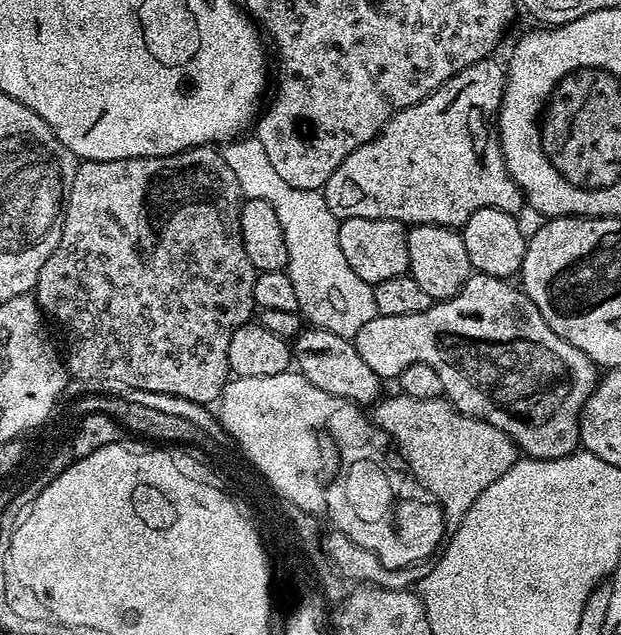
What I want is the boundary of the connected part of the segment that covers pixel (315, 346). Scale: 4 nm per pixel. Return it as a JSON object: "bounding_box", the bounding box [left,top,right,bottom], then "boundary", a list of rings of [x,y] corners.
{"bounding_box":[291,326,382,405],"boundary":[[[309,326],[307,329],[301,330],[300,334],[296,336],[291,344],[291,349],[295,370],[304,375],[306,381],[310,381],[310,385],[318,385],[318,389],[322,389],[322,393],[330,393],[334,397],[348,399],[351,403],[357,405],[372,405],[381,398],[380,386],[382,386],[382,380],[380,376],[374,373],[374,369],[370,369],[370,365],[366,365],[366,361],[362,361],[353,340],[343,339],[338,337],[338,333],[323,331],[320,327]]]}

